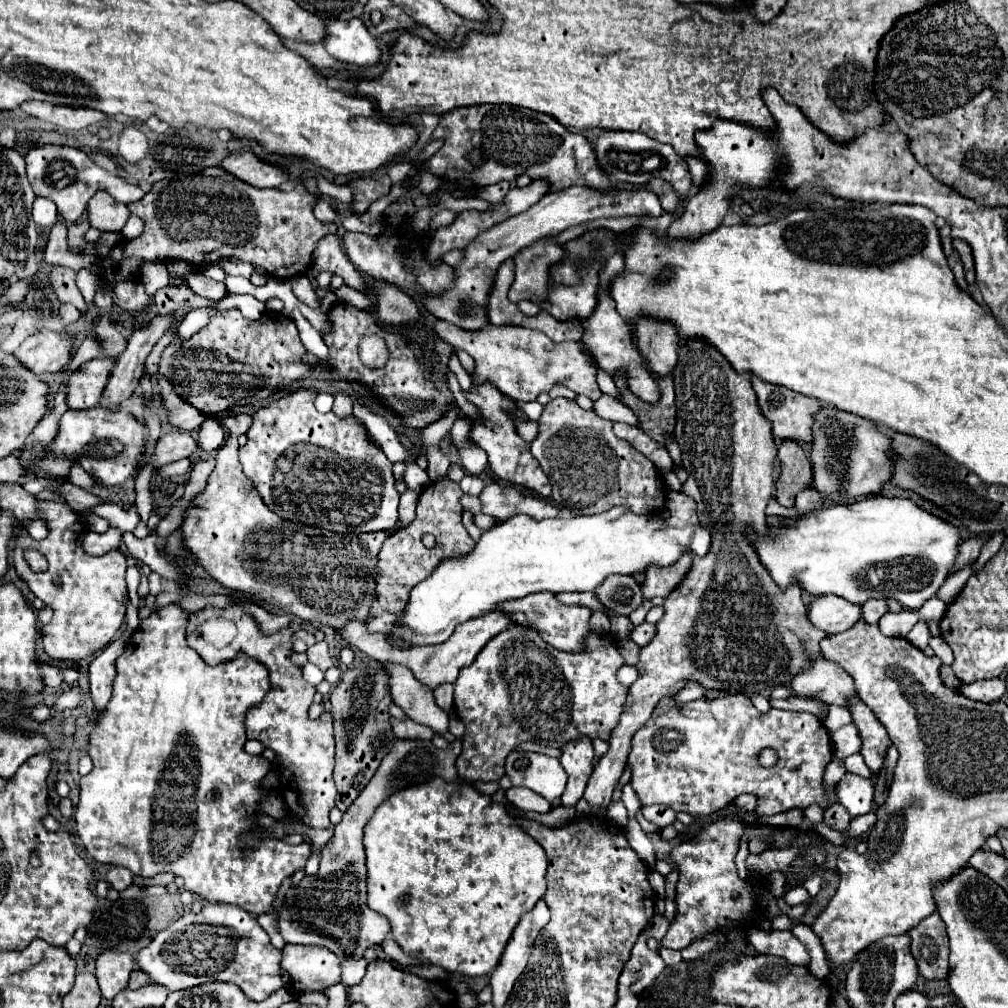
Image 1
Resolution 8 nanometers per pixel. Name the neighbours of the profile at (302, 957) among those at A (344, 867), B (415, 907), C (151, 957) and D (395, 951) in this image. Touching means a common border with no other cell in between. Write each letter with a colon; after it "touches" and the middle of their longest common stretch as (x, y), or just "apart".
A: touches (320, 945)
B: apart
C: touches (280, 969)
D: apart

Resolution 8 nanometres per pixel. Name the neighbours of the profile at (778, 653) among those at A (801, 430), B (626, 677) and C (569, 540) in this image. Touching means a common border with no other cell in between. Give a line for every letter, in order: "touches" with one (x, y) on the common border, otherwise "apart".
A: touches (761, 411)
B: touches (637, 676)
C: touches (705, 526)

